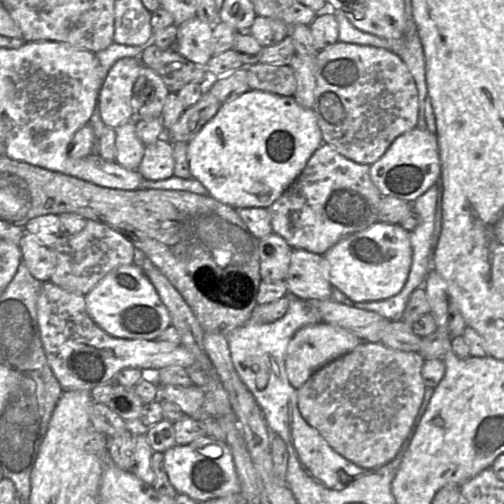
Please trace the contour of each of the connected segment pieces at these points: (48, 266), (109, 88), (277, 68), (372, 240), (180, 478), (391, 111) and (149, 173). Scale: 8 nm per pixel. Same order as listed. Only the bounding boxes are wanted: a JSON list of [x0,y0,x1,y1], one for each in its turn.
[[19,232,56,283],[97,57,144,129],[247,63,296,96],[324,222,412,302],[163,436,240,503],[312,42,418,163],[137,130,174,180]]

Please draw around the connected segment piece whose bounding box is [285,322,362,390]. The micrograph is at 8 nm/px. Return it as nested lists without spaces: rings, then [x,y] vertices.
[[[326,322],[303,326],[293,335],[286,350],[285,368],[290,384],[298,390],[316,370],[352,351],[361,342],[353,333]]]

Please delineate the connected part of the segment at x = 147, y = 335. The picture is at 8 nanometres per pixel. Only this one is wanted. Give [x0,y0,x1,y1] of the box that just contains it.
[85,264,171,340]

